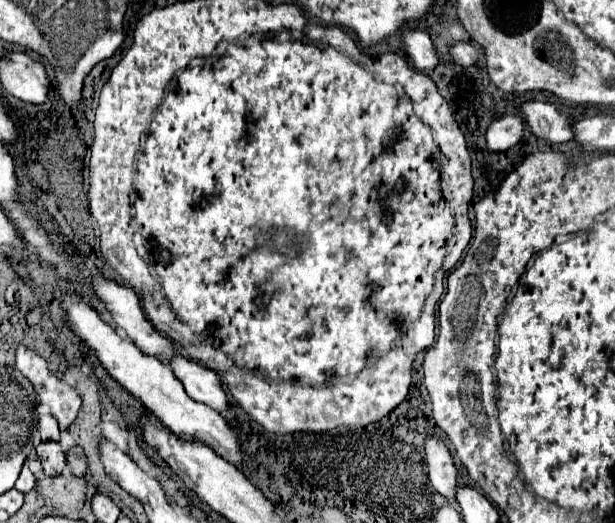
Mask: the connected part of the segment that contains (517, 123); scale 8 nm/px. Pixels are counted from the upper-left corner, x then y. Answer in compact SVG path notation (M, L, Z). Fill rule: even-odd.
M510 114L500 120L494 120L486 132L488 148L494 152L504 152L516 146L524 136L522 114Z

